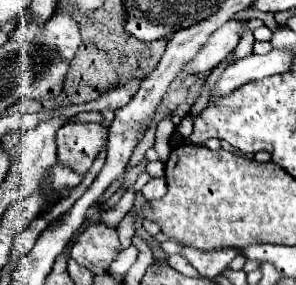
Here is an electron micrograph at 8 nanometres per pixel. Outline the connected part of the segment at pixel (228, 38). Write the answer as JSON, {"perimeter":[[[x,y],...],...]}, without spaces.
{"perimeter":[[[228,20],[220,30],[212,34],[208,44],[198,54],[198,58],[194,58],[184,70],[198,74],[198,72],[218,66],[236,48],[244,30],[254,32],[260,26],[262,26],[262,20]]]}

